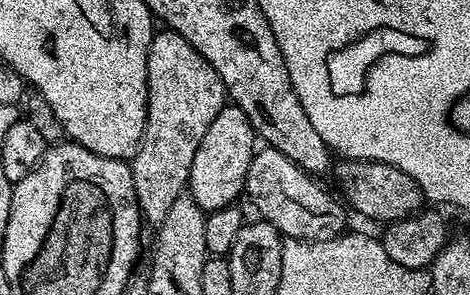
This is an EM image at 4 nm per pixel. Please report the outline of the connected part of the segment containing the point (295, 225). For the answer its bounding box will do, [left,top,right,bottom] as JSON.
[244,148,347,242]

